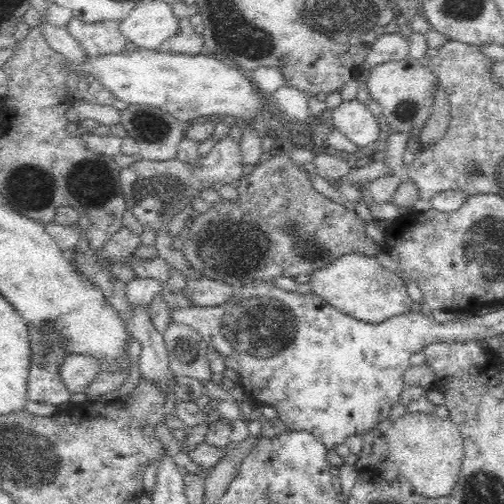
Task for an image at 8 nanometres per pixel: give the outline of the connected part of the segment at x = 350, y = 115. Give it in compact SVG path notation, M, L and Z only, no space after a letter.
M359 100L342 101L342 103L332 109L333 127L338 129L354 146L364 150L381 143L381 120L370 113L368 104Z

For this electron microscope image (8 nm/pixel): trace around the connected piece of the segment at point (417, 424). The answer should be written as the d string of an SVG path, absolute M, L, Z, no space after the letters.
M407 412L392 421L384 437L388 445L389 459L395 462L400 476L410 482L418 495L437 499L442 496L448 497L452 493L463 462L463 442L459 428L450 418L442 419L436 414Z

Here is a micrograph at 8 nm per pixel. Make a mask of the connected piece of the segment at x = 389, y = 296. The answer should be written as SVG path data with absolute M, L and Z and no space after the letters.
M353 252L340 255L329 266L316 270L309 283L312 283L312 294L322 297L341 313L362 322L381 323L399 314L417 310L417 304L408 295L405 282L384 268L375 257Z

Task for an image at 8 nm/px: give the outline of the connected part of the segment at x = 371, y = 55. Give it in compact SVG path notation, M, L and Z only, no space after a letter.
M384 33L372 44L367 52L364 68L369 72L372 67L385 62L401 61L408 57L409 43L400 33Z

